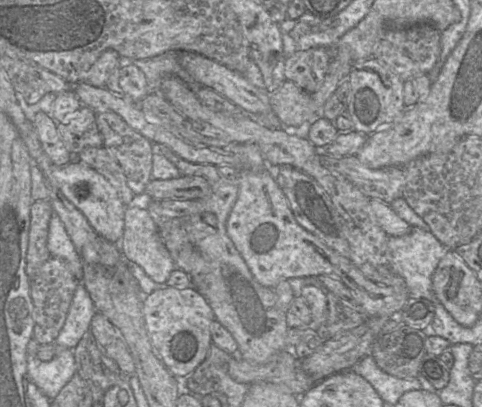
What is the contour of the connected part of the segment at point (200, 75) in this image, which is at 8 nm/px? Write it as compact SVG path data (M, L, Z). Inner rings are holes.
M193 51L179 52L179 63L197 85L214 90L244 112L272 112L270 95L249 83L242 74Z

